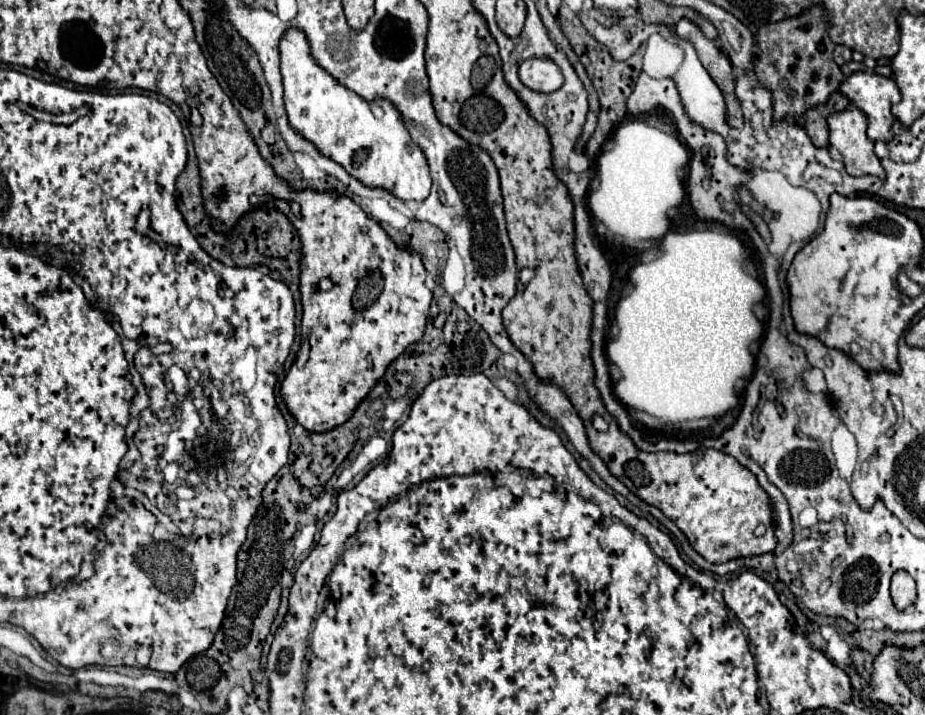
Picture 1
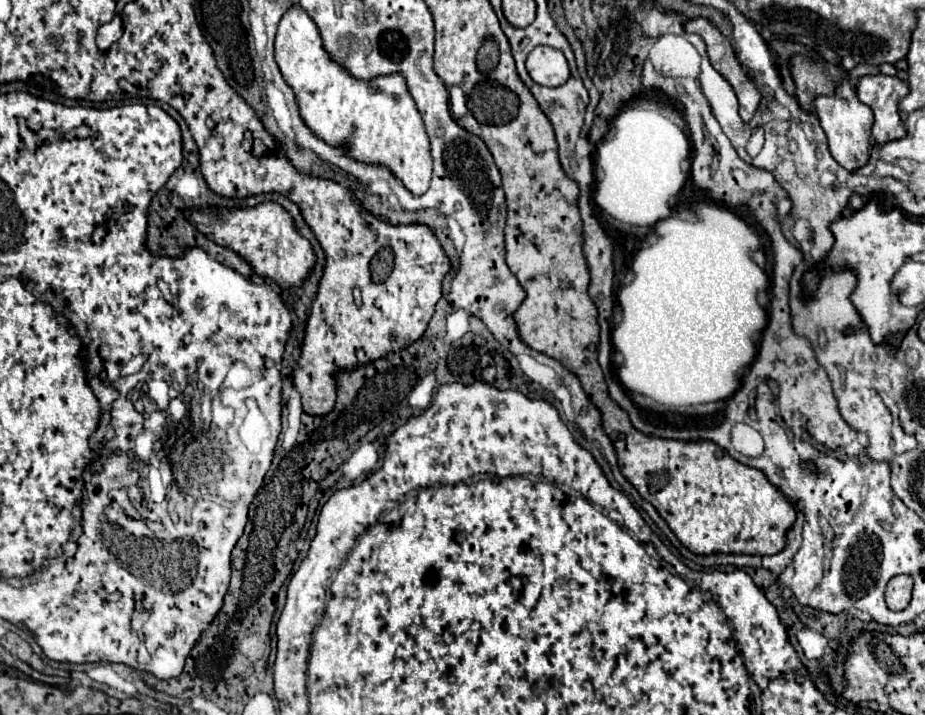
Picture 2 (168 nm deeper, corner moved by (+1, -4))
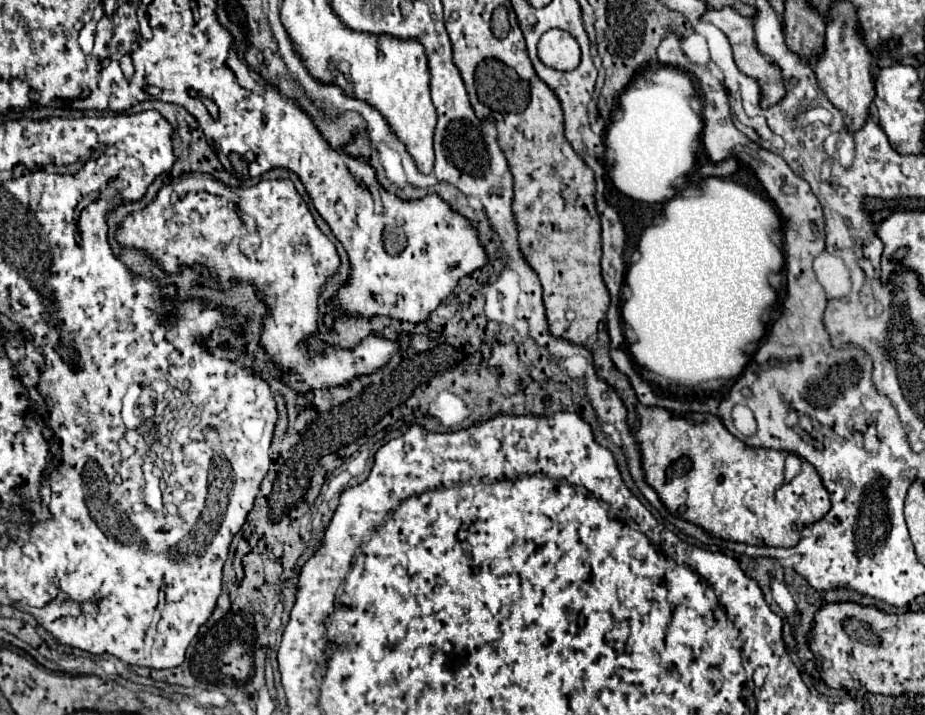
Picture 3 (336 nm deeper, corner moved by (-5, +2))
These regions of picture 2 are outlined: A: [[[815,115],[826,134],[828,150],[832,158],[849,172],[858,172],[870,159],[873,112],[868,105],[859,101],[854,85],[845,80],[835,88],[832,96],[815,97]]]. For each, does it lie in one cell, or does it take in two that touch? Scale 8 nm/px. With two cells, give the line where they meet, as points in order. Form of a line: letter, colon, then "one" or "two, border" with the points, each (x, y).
A: one

